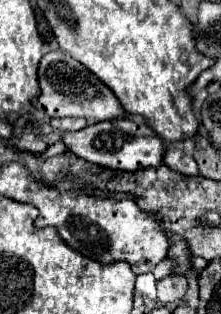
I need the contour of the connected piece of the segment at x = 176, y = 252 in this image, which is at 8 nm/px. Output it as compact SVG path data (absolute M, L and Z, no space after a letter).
M166 234L168 240L170 240L170 250L168 250L168 256L172 260L176 260L176 270L174 274L186 274L186 270L192 266L190 262L190 252L188 252L188 244L180 238L180 236L172 236L172 234Z

